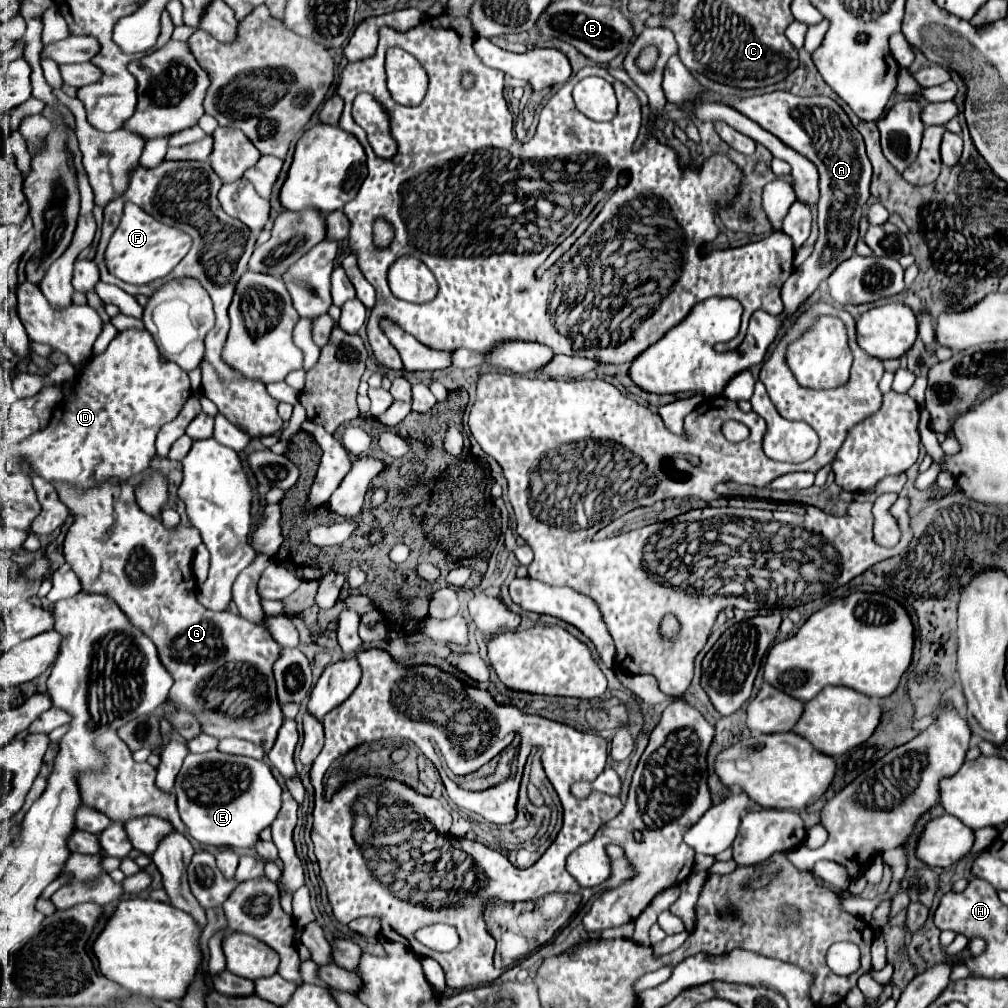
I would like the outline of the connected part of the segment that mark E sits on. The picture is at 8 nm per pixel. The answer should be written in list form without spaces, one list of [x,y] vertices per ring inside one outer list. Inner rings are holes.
[[[187,754],[175,782],[181,820],[189,834],[207,846],[253,848],[261,830],[271,828],[281,810],[281,786],[263,760],[223,754]]]

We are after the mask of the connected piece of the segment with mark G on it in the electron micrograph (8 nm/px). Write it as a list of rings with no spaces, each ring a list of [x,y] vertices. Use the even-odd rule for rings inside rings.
[[[103,484],[103,488],[91,488],[91,492],[59,492],[57,488],[57,494],[63,498],[63,504],[71,508],[71,516],[75,518],[65,536],[63,556],[79,576],[81,592],[99,592],[109,596],[125,612],[129,622],[153,640],[161,664],[173,678],[169,702],[173,702],[177,710],[191,712],[199,720],[205,734],[219,740],[229,736],[251,740],[269,752],[283,724],[283,712],[277,700],[271,670],[279,658],[281,646],[265,628],[231,612],[205,610],[197,602],[197,582],[191,572],[191,560],[201,544],[199,530],[181,524],[175,528],[163,526],[159,518],[149,516],[139,508],[129,484]]]

